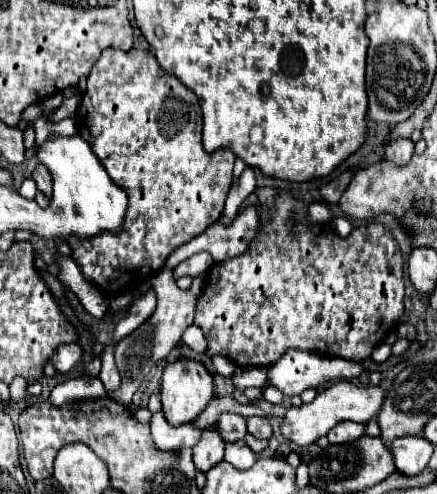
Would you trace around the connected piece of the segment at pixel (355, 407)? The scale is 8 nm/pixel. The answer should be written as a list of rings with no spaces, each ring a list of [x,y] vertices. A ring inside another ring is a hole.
[[[339,380],[339,382],[333,382],[331,386],[319,390],[319,394],[313,402],[303,404],[301,408],[291,406],[281,424],[281,434],[287,440],[295,442],[297,446],[305,448],[305,446],[313,444],[319,436],[325,436],[337,422],[343,422],[343,420],[361,422],[361,424],[369,422],[373,416],[379,414],[383,400],[385,400],[385,390],[381,386],[357,386],[347,380]]]

